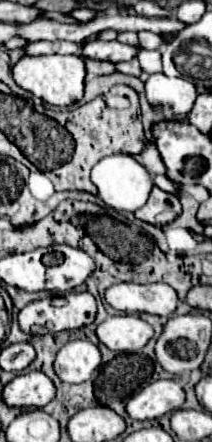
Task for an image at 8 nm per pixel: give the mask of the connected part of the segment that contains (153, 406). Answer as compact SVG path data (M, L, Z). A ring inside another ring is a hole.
M160 379L140 389L128 403L126 411L132 419L158 419L164 413L180 409L184 403L184 389L174 379Z

